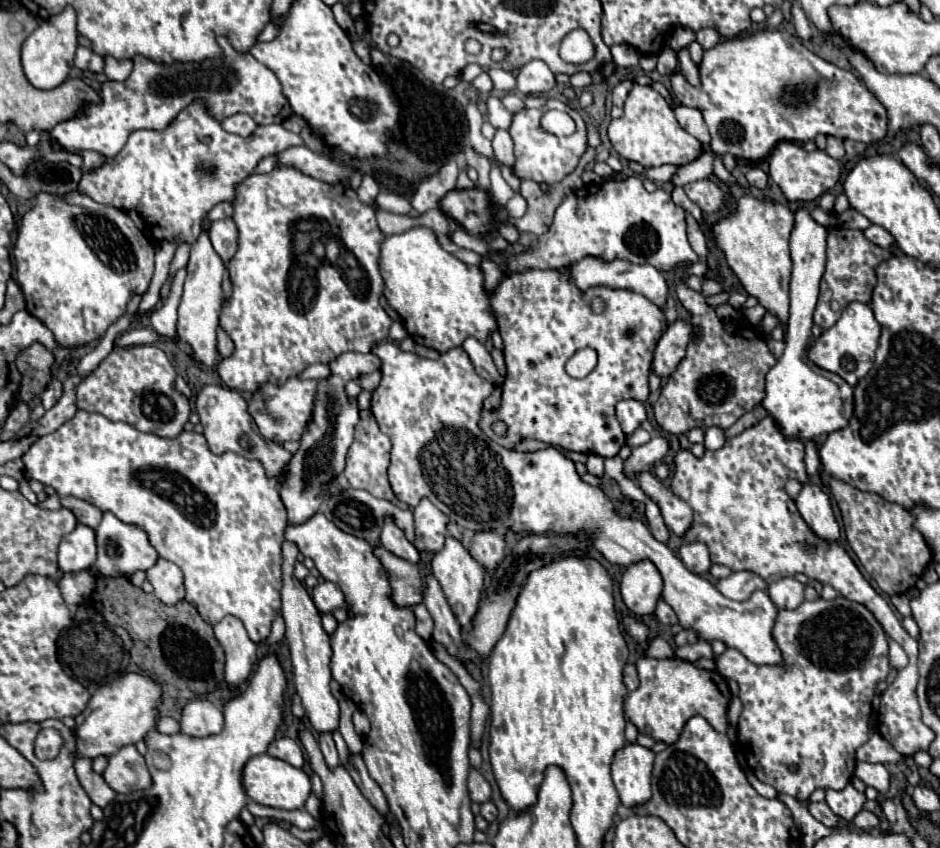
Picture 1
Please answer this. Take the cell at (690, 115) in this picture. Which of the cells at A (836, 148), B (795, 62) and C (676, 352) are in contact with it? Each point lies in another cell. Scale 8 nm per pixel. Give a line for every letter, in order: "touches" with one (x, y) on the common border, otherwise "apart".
A: apart
B: touches (703, 120)
C: apart

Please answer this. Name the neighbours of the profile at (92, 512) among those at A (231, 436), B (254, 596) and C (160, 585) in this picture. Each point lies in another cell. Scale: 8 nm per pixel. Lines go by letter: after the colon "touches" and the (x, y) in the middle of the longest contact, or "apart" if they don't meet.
A: apart
B: touches (83, 500)
C: apart

